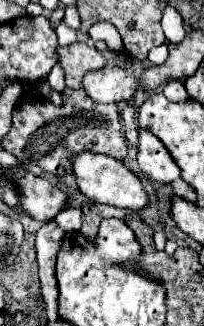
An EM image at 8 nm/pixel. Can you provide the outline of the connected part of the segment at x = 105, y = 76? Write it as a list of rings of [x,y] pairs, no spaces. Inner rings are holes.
[[[105,66],[85,76],[83,88],[99,104],[129,102],[139,90],[139,82],[129,66]]]

